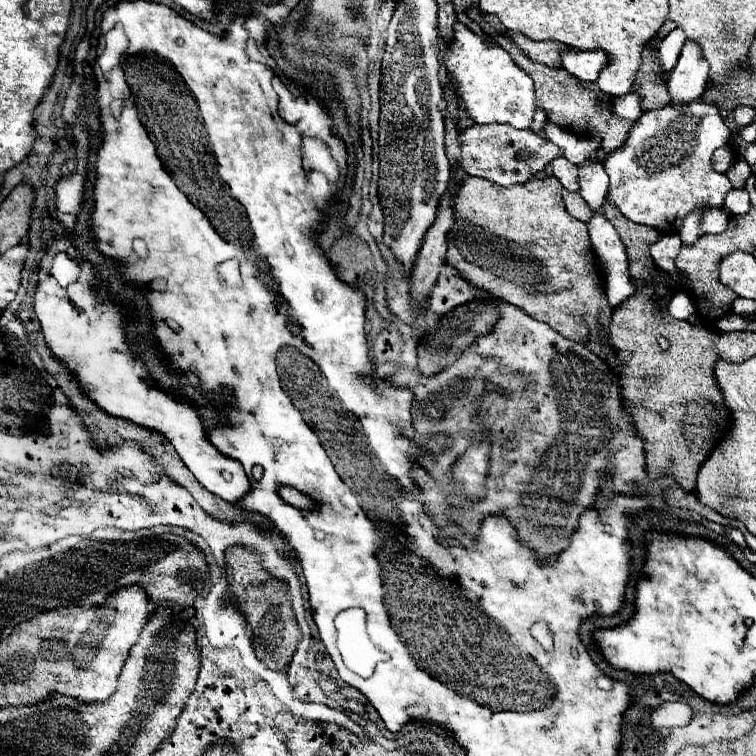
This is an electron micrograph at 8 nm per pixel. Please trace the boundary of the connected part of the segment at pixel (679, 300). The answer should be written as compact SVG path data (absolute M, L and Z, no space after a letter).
M676 292L674 298L668 302L668 310L674 318L678 320L686 320L690 314L696 312L694 308L694 300L686 294L686 292Z

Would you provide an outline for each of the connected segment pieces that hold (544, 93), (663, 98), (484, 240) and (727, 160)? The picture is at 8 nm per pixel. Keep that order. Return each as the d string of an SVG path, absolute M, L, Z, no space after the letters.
M470 6L466 8L468 10L468 18L474 20L488 36L492 36L496 40L496 44L500 48L504 48L506 52L510 52L512 60L524 70L530 74L530 78L534 80L534 88L536 88L536 106L544 108L546 116L548 116L548 122L552 124L558 124L558 126L564 126L568 128L570 124L576 126L576 132L578 136L596 136L600 134L602 136L602 150L606 154L614 152L616 148L620 148L624 142L626 142L626 136L628 136L628 130L632 128L634 122L630 120L622 120L622 118L614 118L610 114L610 102L612 102L612 96L606 96L600 92L600 88L596 86L596 82L582 82L582 80L576 80L576 76L570 76L566 70L560 70L560 68L550 68L546 64L538 64L534 60L530 60L510 38L506 38L504 34L500 34L494 26L490 26L484 16L480 14L480 10L476 6Z
M646 50L644 64L634 80L634 94L640 96L640 108L652 110L670 104L670 92L666 88L666 76L662 74L658 50Z
M464 176L462 180L456 182L458 184L458 192L456 196L452 198L452 208L454 208L454 224L446 236L448 240L448 250L446 250L446 264L452 266L460 276L464 276L468 282L472 282L476 288L480 290L486 290L490 294L494 294L496 298L502 298L514 306L518 306L520 310L524 310L528 316L532 316L534 320L538 322L546 322L550 328L554 328L556 332L560 332L562 336L570 338L570 340L576 340L576 342L582 342L586 344L594 354L598 354L600 358L612 358L614 356L614 350L612 348L606 348L598 342L598 326L600 324L610 324L610 316L612 316L612 310L608 306L608 300L606 300L606 294L604 294L604 280L598 272L598 264L596 264L596 256L594 256L594 250L592 250L592 244L590 244L590 238L588 238L588 228L584 222L576 220L576 218L570 218L570 214L566 212L564 208L564 202L562 202L562 184L558 178L532 178L524 184L514 184L514 186L498 186L498 184L492 184L490 180L480 180L480 178L474 178L474 176Z
M722 146L722 148L718 148L718 150L714 152L714 156L712 156L714 168L716 168L718 172L726 172L726 170L730 168L732 160L734 160L734 152L730 150L730 146Z

